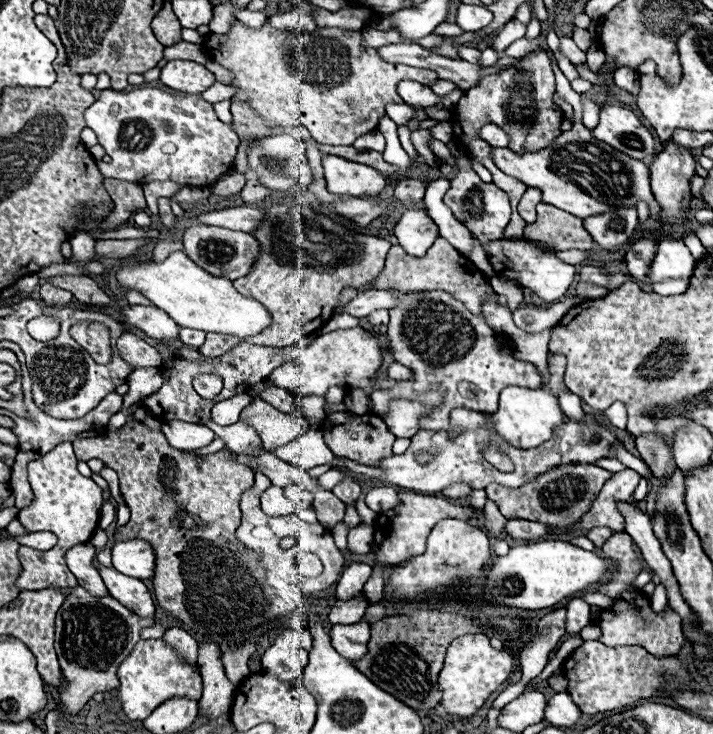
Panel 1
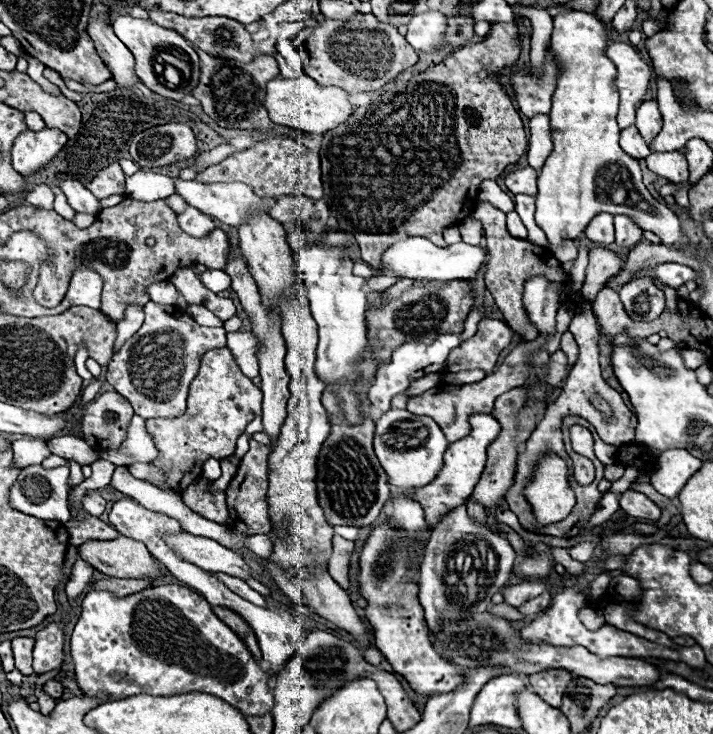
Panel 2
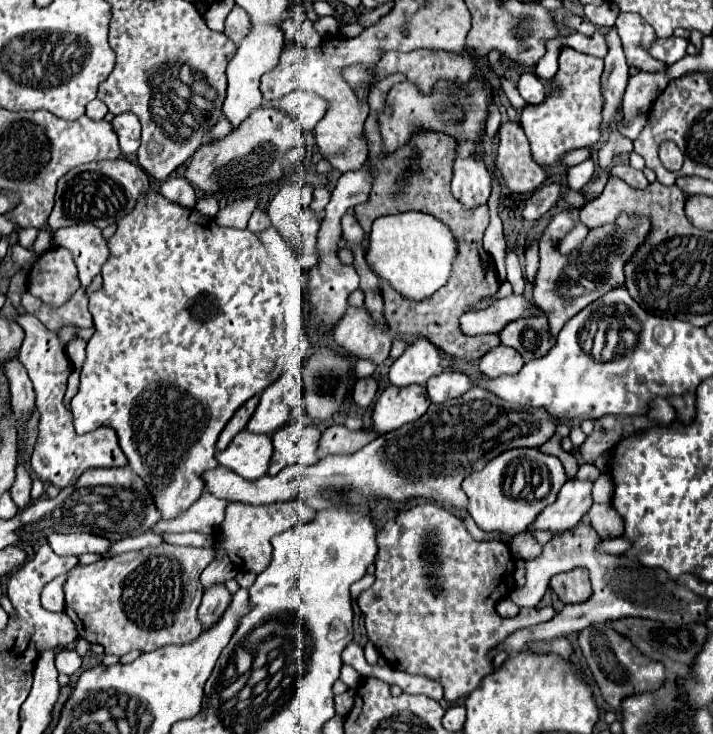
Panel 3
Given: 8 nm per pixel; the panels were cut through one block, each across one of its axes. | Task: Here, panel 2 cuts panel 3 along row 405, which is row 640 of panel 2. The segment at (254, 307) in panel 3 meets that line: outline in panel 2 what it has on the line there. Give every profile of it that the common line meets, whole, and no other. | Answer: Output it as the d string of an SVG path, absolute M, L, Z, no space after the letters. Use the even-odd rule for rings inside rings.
M154 586L122 598L108 590L92 590L82 600L82 614L72 632L72 662L80 690L100 700L122 700L134 694L204 692L226 700L244 716L264 716L274 708L268 670L260 666L238 634L212 612L212 606L186 586Z

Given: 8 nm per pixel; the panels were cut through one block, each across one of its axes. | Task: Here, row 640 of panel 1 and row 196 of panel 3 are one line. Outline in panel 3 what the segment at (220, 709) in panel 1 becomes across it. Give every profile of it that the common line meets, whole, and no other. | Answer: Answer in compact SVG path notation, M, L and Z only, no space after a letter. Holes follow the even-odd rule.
M204 196L204 198L200 198L200 200L198 200L196 210L198 210L200 214L204 214L204 216L214 218L214 216L216 216L216 212L218 212L218 200L216 200L214 196Z

